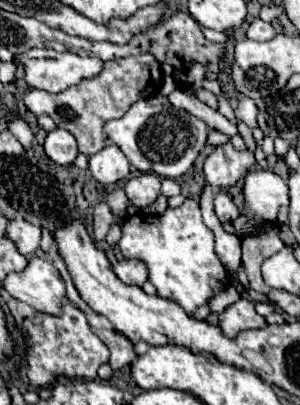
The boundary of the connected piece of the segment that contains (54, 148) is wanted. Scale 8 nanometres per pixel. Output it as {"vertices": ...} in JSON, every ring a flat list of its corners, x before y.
{"vertices":[[54,128,52,132,48,132,44,140,44,152,52,162,60,166,68,166,68,164,74,164,78,156,78,144,68,130]]}

